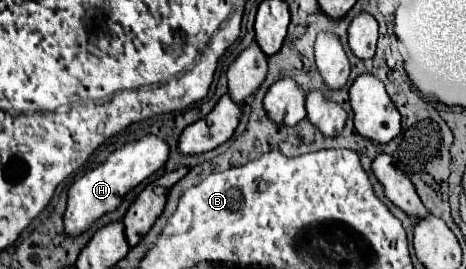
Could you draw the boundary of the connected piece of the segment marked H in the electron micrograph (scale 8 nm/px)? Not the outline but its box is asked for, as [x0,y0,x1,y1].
[64,134,170,234]

